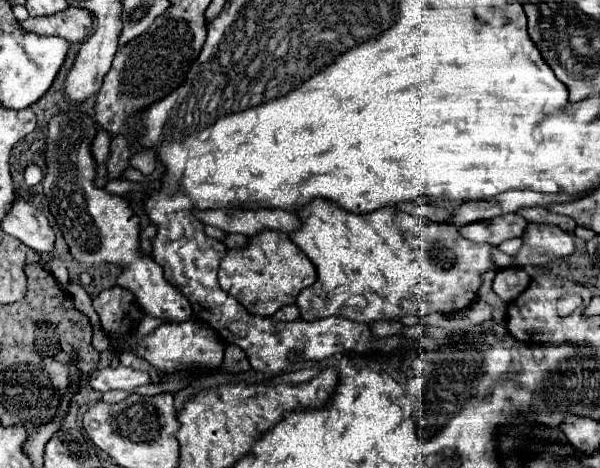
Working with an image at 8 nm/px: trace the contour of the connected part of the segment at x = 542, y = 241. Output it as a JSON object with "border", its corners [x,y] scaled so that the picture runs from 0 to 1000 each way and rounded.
{"border":[[[882,474],[872,500],[872,526],[858,543],[852,568],[912,564],[942,551],[955,538],[958,538],[955,504],[938,496],[932,483]]]}

